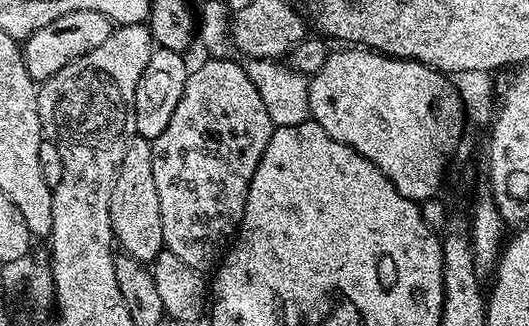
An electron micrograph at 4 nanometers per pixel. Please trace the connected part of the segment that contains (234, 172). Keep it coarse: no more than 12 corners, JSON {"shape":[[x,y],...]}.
{"shape":[[246,67],[190,71],[151,142],[165,248],[212,269],[275,127]]}

